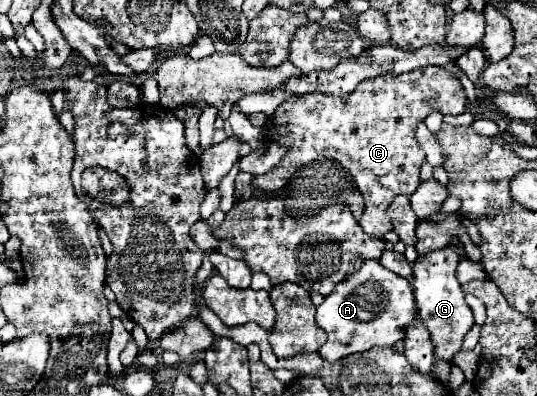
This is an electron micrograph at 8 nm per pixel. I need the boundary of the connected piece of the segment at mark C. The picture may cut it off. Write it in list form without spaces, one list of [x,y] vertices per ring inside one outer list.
[[[423,66],[407,74],[399,76],[377,76],[371,80],[361,82],[355,92],[345,94],[345,96],[325,96],[325,94],[305,94],[301,98],[289,100],[283,106],[277,108],[275,120],[279,124],[285,124],[289,134],[281,140],[279,144],[287,146],[289,152],[285,158],[267,174],[255,176],[253,186],[263,186],[255,188],[259,194],[269,194],[271,190],[281,190],[285,186],[307,186],[307,196],[323,196],[323,182],[333,182],[335,174],[349,172],[355,180],[355,186],[365,198],[365,212],[361,216],[363,230],[373,236],[383,236],[387,234],[393,226],[385,214],[387,206],[397,194],[411,194],[415,186],[419,186],[419,166],[425,160],[425,154],[419,150],[415,138],[415,126],[425,120],[429,112],[441,112],[441,114],[463,114],[467,110],[467,94],[461,86],[461,82],[447,72],[441,66]]]

